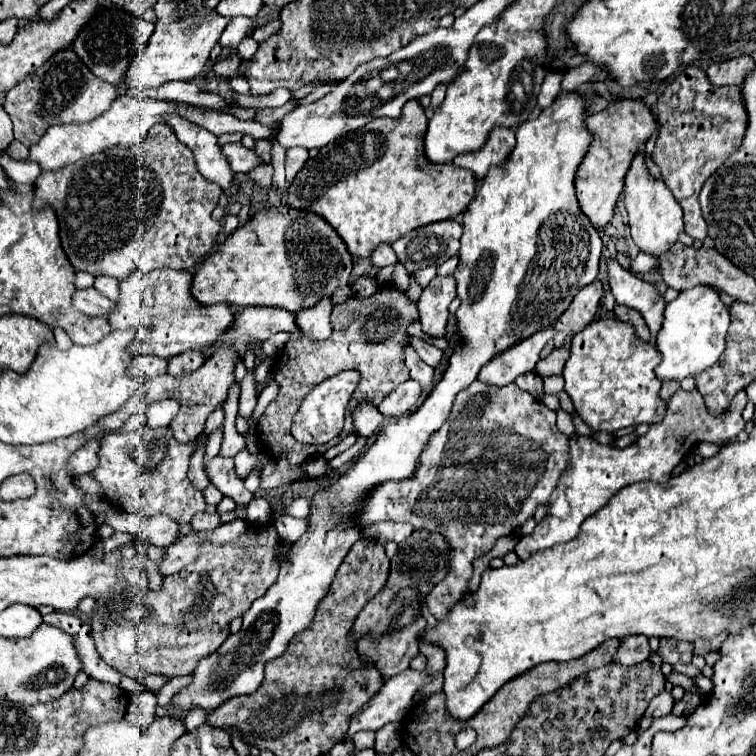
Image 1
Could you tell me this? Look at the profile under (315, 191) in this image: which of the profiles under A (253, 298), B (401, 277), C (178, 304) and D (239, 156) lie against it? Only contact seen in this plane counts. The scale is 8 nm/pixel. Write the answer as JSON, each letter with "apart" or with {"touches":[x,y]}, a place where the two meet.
{"A":{"touches":[327,223]},"B":"apart","C":"apart","D":"apart"}

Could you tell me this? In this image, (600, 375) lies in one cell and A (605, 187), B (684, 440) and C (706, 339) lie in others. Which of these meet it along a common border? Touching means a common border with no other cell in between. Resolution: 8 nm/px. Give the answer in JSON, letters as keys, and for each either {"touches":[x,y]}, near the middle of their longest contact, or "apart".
{"A":"apart","B":{"touches":[663,416]},"C":{"touches":[659,362]}}

